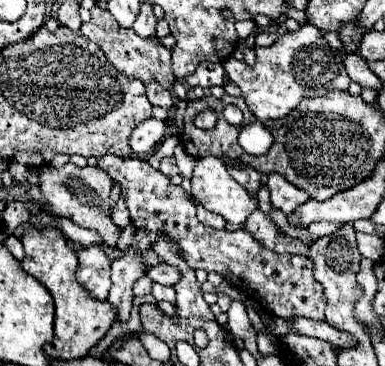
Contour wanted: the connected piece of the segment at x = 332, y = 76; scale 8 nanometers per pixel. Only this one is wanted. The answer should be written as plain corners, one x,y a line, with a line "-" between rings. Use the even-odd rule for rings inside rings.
302,25
300,31
284,33
270,47
254,47
256,63
246,65
230,57
224,63
226,75
242,89
242,97
248,109
258,121
282,119
288,115
302,97
320,97
330,89
348,89
352,83
344,65
338,61
338,53
328,45
328,41
312,25

